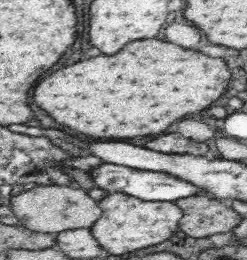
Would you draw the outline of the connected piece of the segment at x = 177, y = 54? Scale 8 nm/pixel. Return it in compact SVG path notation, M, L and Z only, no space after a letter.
M154 37L130 42L114 56L88 58L50 74L38 82L34 102L58 124L92 140L122 140L160 134L176 120L208 108L224 94L229 81L230 70L222 58L184 50Z

